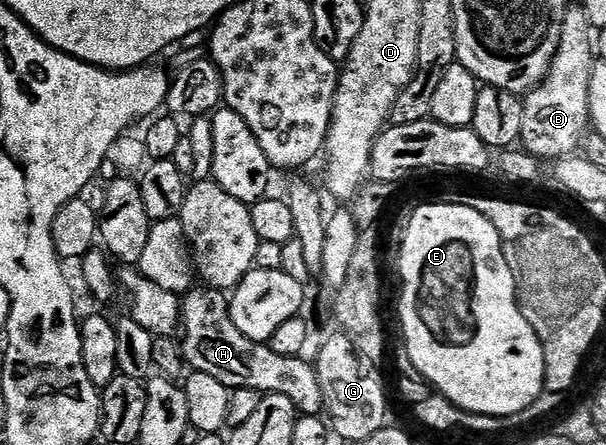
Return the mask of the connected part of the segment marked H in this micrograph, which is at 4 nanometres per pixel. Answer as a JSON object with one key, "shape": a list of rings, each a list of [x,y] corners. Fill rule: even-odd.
{"shape":[[[197,285],[184,296],[181,305],[181,321],[185,340],[181,343],[181,351],[185,359],[190,363],[190,368],[199,373],[207,373],[215,377],[215,381],[223,381],[223,385],[230,389],[242,387],[243,389],[255,389],[266,395],[282,395],[287,397],[297,406],[301,415],[322,414],[325,402],[323,401],[323,389],[319,389],[319,377],[316,366],[309,363],[305,357],[295,355],[280,355],[269,348],[268,343],[256,343],[251,337],[243,337],[239,329],[235,329],[235,321],[231,321],[229,312],[229,299],[222,292],[208,286]]]}

